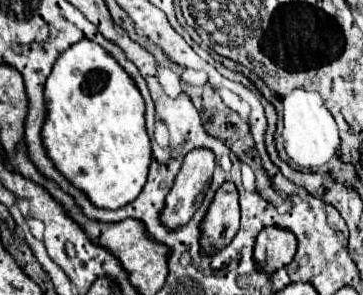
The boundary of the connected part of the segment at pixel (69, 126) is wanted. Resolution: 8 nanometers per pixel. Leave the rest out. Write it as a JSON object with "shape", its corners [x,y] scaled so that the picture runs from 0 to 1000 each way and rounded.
{"shape":[[[231,129],[165,183],[127,271],[121,332],[132,393],[116,434],[116,475],[154,569],[270,705],[325,712],[375,678],[402,624],[419,488],[402,447],[397,332],[364,258],[275,149]]]}

